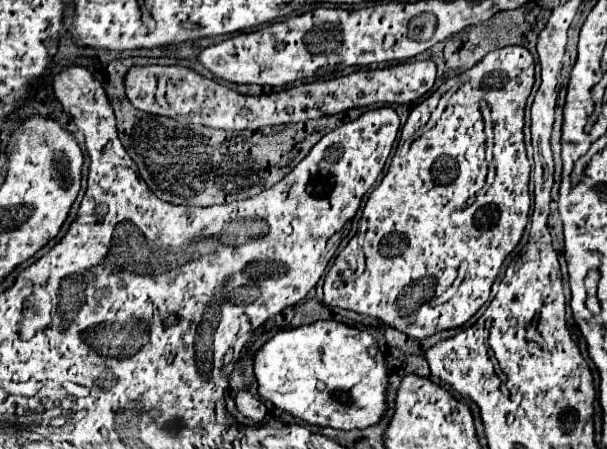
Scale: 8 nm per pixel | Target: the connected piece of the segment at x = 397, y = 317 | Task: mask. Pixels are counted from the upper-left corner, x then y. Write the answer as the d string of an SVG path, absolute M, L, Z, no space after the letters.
M525 47L491 51L469 71L447 79L411 111L401 133L409 137L401 137L387 175L369 195L359 231L349 245L353 249L339 255L353 259L363 253L365 271L353 273L353 263L345 271L347 261L345 267L331 269L323 285L325 305L377 317L415 339L461 327L481 309L505 257L521 241L531 209L531 165L523 145L523 113L535 83L533 67L533 55Z

